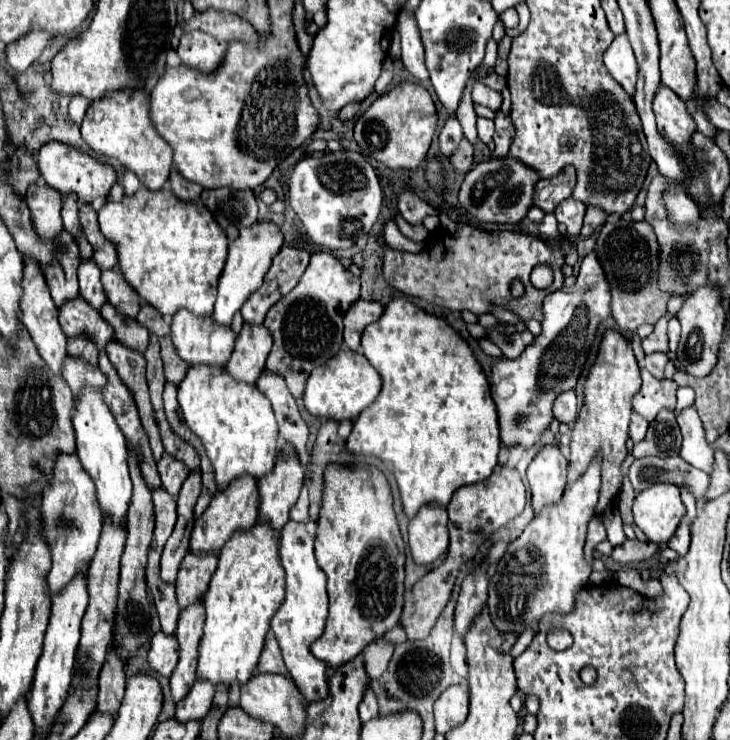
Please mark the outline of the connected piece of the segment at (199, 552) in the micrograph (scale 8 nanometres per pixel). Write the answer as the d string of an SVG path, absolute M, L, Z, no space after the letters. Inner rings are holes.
M238 478L238 482L230 484L228 490L218 492L212 498L208 510L198 518L190 538L190 552L196 556L220 556L222 546L240 530L250 530L258 520L258 484L254 478Z

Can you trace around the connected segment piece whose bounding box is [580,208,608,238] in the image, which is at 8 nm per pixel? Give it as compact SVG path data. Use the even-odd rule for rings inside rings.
M588 208L586 210L586 216L584 216L584 226L582 226L582 236L584 238L588 238L588 236L592 236L604 222L606 222L606 212L602 212L600 208Z

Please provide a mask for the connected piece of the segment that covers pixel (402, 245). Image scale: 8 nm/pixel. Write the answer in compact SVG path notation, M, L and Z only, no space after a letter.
M389 220L386 223L384 238L386 243L389 244L388 246L393 249L410 253L419 253L426 249L424 243L417 243L403 236L394 220Z

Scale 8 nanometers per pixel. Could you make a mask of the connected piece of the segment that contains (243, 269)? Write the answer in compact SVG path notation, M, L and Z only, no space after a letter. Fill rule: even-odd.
M256 222L250 228L240 228L240 236L230 244L228 248L228 260L220 276L218 284L218 296L216 296L216 310L212 314L212 320L220 326L230 326L234 314L244 306L244 302L250 298L258 286L262 286L264 274L270 268L272 256L282 248L282 232L272 222Z

